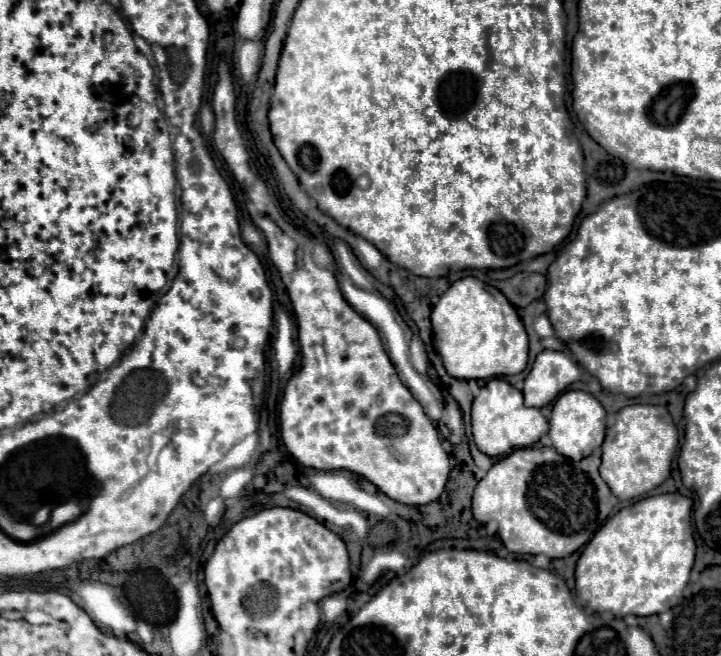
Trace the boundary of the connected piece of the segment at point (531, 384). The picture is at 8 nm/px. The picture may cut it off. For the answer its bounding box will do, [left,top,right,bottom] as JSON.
[524,351,580,407]

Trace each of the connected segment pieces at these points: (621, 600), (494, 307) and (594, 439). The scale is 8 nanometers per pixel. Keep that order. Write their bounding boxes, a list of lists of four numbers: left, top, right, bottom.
[[576,493,696,615],[432,277,528,379],[550,391,606,461]]

